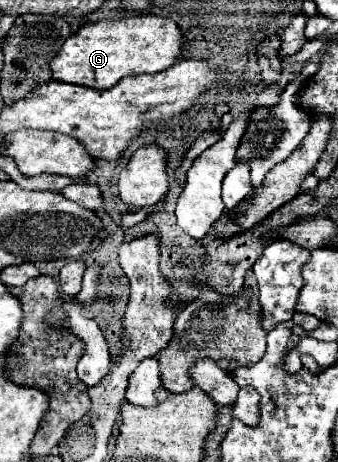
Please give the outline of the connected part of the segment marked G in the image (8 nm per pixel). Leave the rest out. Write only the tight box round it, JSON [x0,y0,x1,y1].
[49,16,183,90]

